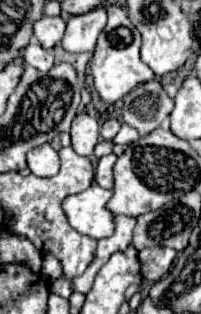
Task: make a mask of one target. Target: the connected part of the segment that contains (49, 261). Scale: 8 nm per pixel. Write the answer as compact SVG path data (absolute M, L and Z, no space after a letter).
M44 255L44 263L42 263L42 275L46 275L50 279L50 283L54 279L58 279L62 275L62 267L58 265L58 261L54 261L54 257L46 257Z

